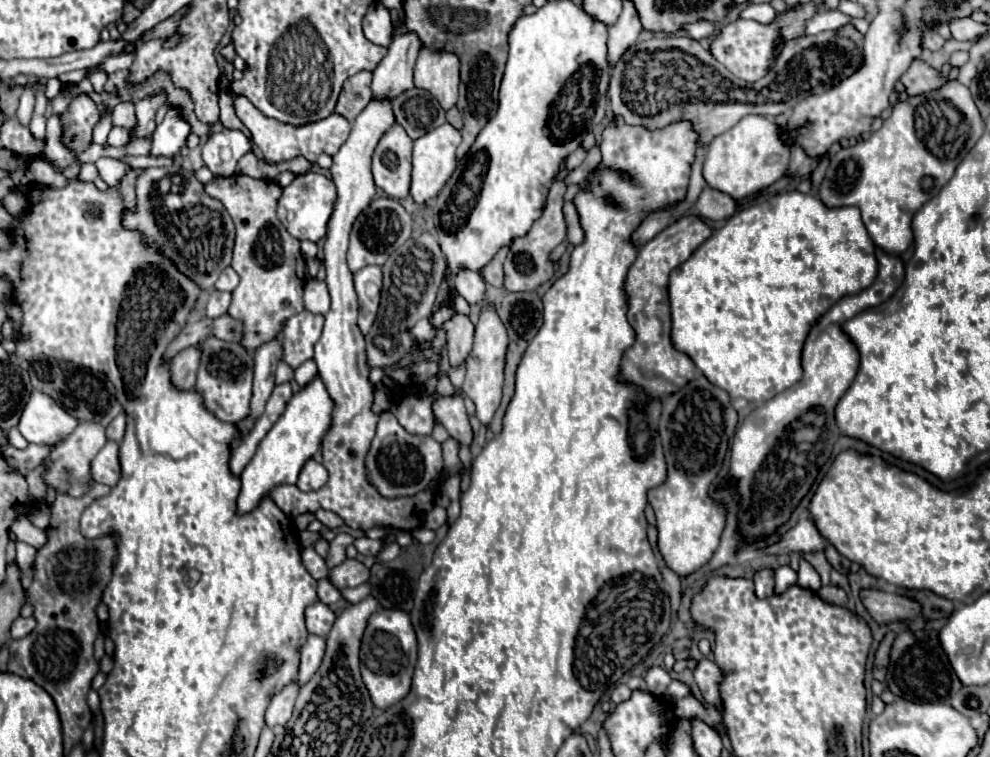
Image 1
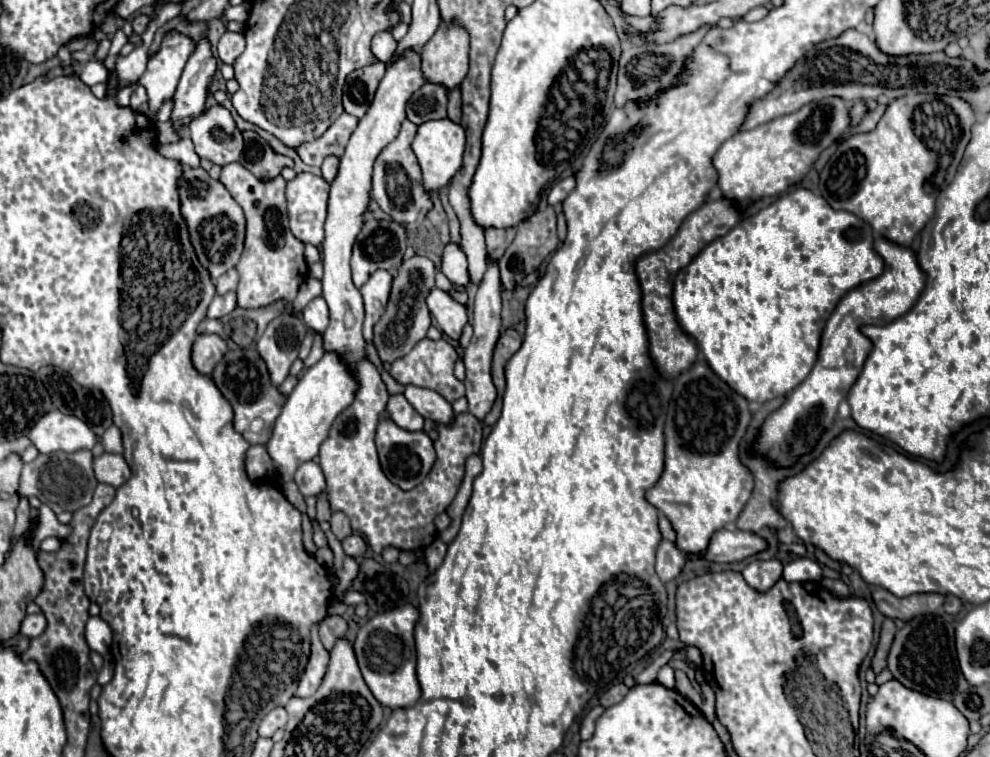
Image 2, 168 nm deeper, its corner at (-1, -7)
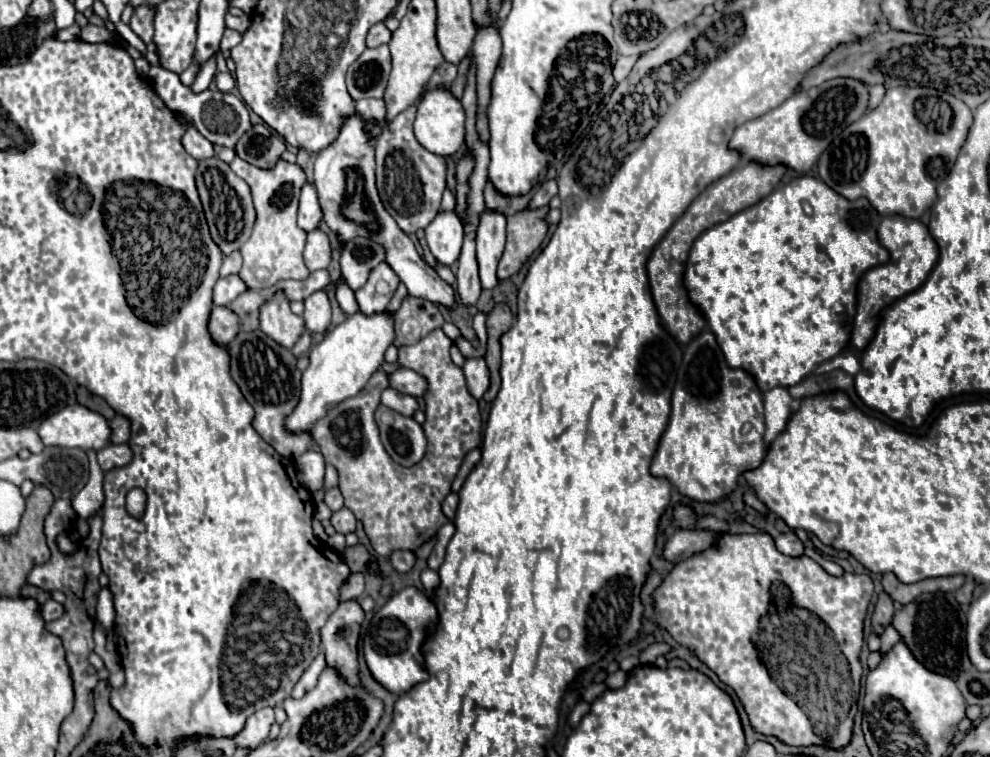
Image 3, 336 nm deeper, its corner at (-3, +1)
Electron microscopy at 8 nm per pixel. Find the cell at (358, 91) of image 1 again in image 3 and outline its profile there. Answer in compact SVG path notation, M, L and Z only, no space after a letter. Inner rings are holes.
M388 44L366 48L360 58L348 68L348 92L354 100L382 98L390 76L390 50Z

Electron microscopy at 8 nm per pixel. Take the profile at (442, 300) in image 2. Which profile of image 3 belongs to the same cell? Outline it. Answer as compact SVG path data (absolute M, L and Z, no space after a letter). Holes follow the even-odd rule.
M356 112L344 122L340 136L324 148L314 162L314 186L318 190L320 208L324 212L324 222L336 234L338 242L350 242L358 236L370 236L386 250L386 264L396 272L396 276L406 284L410 296L428 298L434 304L452 306L456 302L454 290L446 284L416 252L412 240L396 226L394 218L384 210L376 184L374 184L374 144L376 138L366 130L370 118L362 118Z

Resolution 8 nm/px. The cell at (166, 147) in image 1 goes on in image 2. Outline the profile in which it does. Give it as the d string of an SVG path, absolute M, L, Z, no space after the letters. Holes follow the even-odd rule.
M200 40L194 54L188 58L182 78L178 82L174 94L174 106L170 122L174 128L188 128L192 120L196 120L204 112L204 100L208 92L208 84L216 72L216 60L210 52L208 40Z

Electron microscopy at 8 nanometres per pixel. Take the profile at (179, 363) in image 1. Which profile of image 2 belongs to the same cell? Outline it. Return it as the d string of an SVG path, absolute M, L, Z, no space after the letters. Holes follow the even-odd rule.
M216 334L198 336L192 346L192 364L200 374L212 374L214 366L228 352L226 342Z

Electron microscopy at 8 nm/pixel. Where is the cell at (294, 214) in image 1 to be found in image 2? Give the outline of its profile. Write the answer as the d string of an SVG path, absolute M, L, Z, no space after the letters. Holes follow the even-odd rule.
M298 174L288 186L296 186L292 194L288 194L288 218L290 218L290 230L292 234L302 240L304 244L320 246L324 238L324 220L326 220L326 202L330 184L316 174Z

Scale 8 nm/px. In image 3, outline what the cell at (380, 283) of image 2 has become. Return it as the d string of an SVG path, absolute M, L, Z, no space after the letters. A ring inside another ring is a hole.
M386 262L378 264L372 270L368 282L356 292L356 302L358 302L360 310L364 314L374 314L374 312L384 310L388 306L390 298L394 296L398 284L400 284L400 280L392 272L392 268Z

